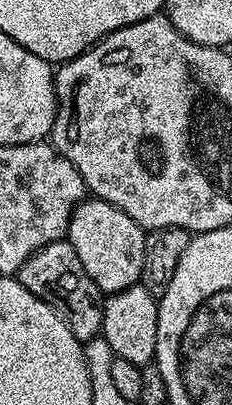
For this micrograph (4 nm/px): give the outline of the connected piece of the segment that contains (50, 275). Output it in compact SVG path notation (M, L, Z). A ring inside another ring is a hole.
M64 240L45 244L45 248L33 252L33 256L29 256L25 264L21 264L17 277L21 285L29 288L29 292L33 292L33 296L45 300L45 304L49 304L53 312L57 312L57 316L61 316L61 320L69 324L69 332L73 332L73 336L77 336L79 342L85 343L102 335L105 295L97 288L97 284L93 284L89 272L85 272L85 268L81 265L81 260L77 260L77 252L73 252L70 242Z

